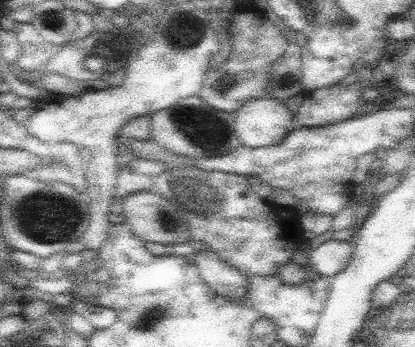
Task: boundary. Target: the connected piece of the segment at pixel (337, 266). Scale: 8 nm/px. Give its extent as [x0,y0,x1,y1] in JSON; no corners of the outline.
[308,240,354,276]

